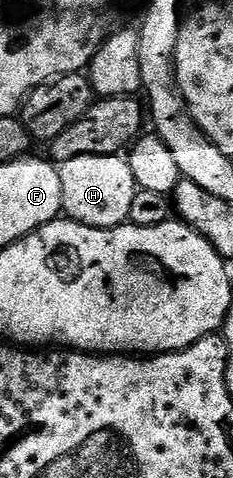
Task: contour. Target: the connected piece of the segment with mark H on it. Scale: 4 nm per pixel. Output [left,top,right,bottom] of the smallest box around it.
[58,155,140,227]

